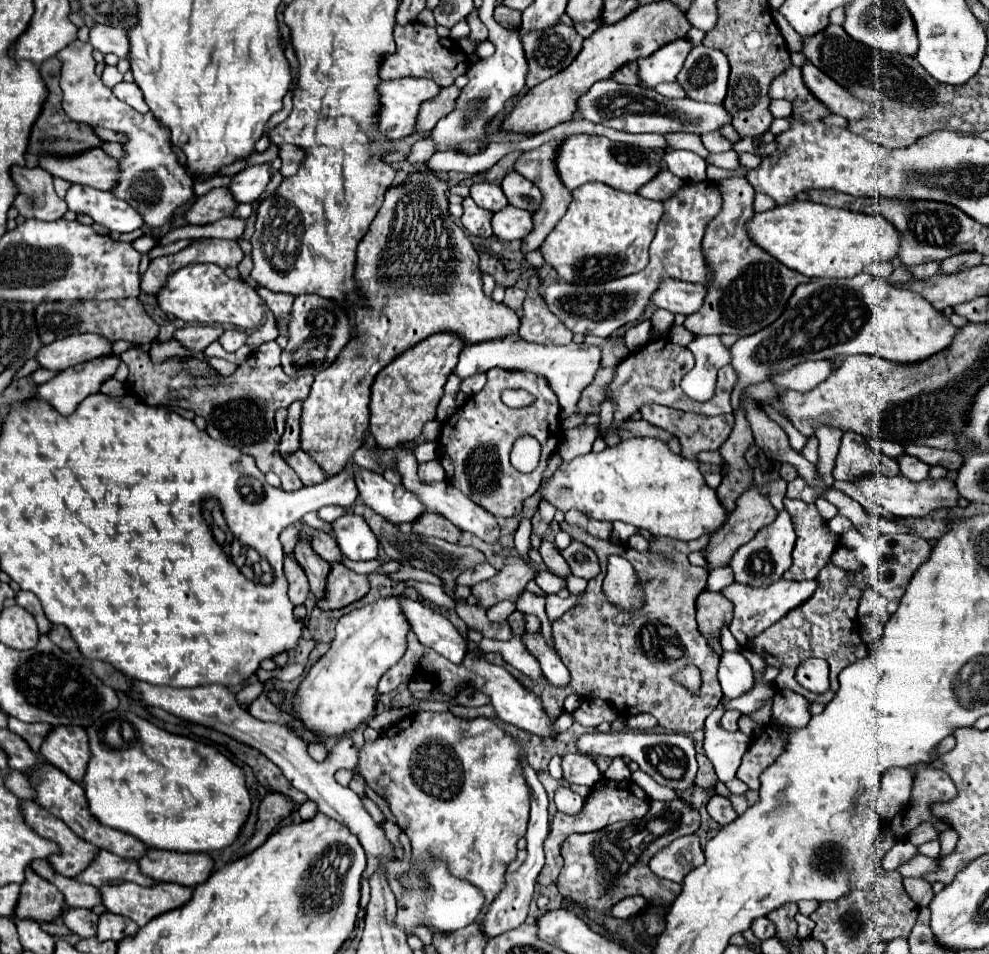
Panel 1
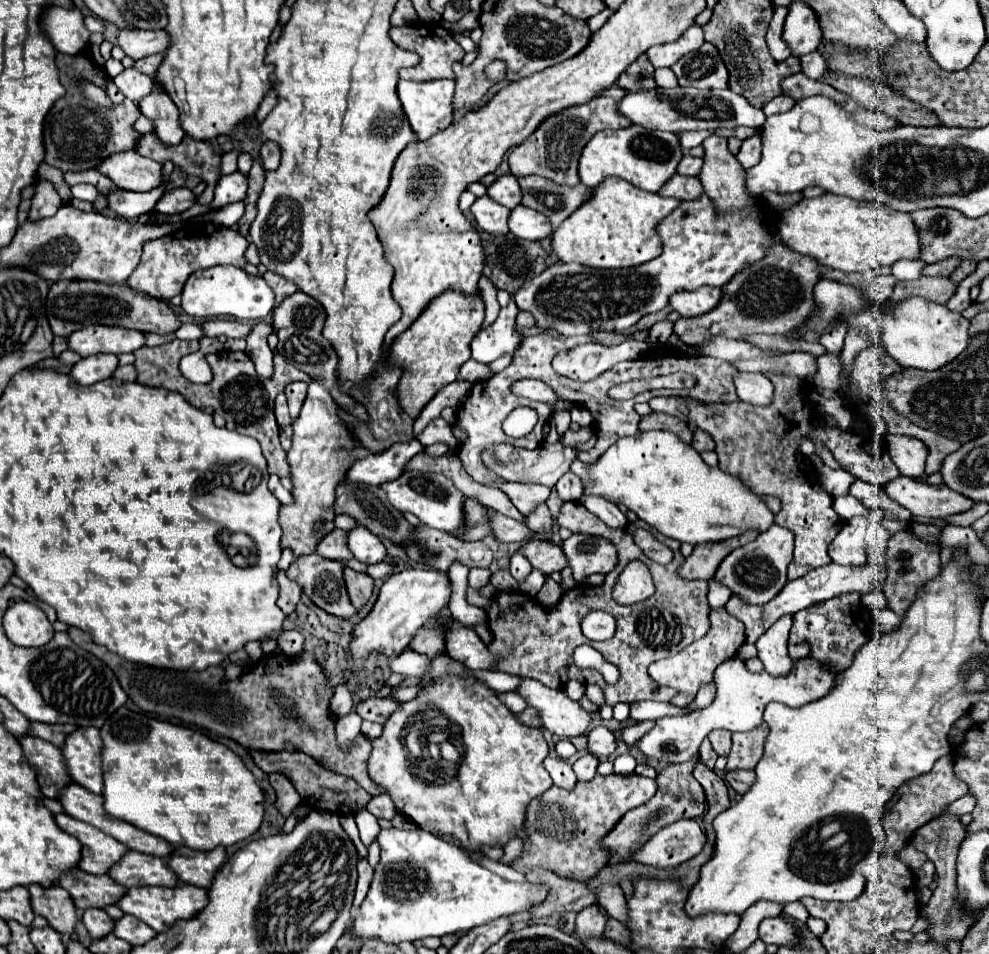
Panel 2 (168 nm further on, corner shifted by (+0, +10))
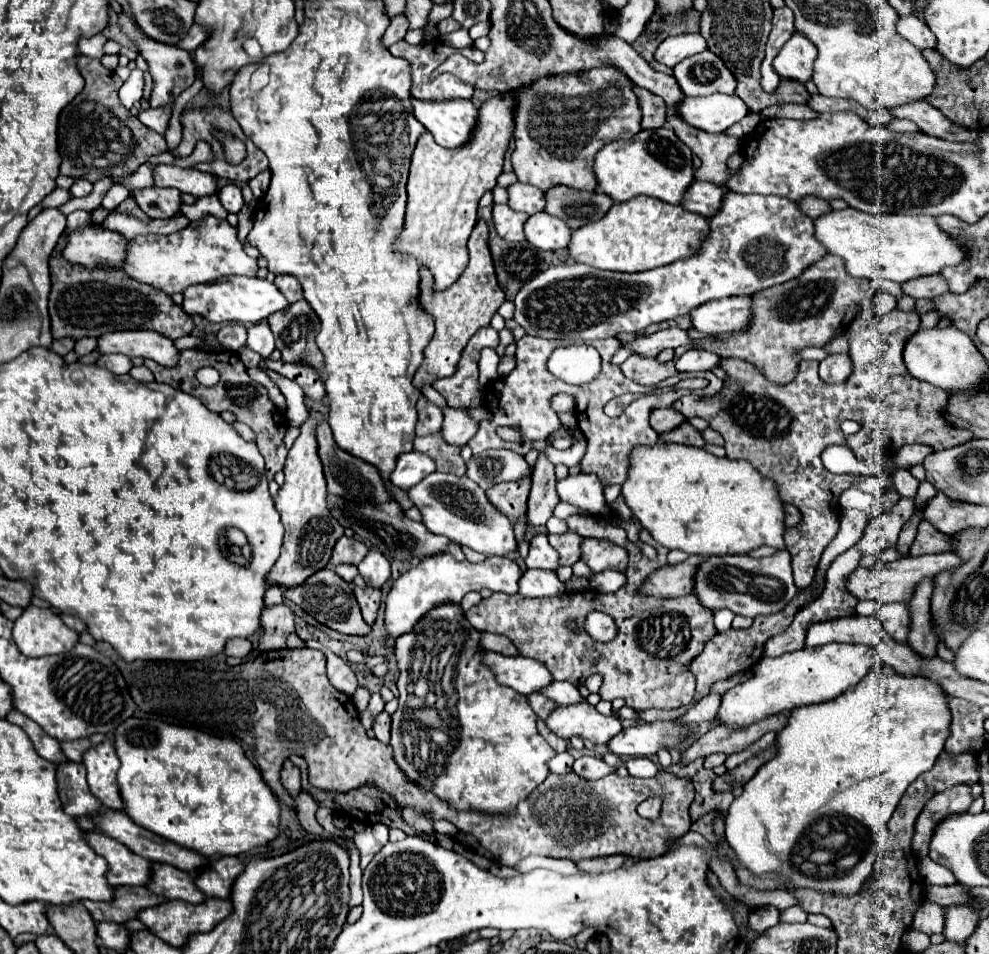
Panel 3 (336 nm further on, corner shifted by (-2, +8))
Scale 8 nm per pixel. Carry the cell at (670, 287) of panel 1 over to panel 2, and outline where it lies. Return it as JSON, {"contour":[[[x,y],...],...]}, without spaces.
{"contour":[[[703,286],[699,290],[681,290],[671,296],[671,308],[681,316],[697,316],[713,310],[721,298],[721,290],[713,286]]]}

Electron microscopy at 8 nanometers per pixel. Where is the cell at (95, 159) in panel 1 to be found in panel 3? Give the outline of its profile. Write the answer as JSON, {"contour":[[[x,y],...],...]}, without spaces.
{"contour":[[[159,164],[153,172],[155,184],[157,186],[171,186],[177,188],[179,192],[193,194],[195,198],[199,196],[213,196],[219,192],[217,178],[193,168],[181,168],[181,166],[169,166],[169,164]]]}

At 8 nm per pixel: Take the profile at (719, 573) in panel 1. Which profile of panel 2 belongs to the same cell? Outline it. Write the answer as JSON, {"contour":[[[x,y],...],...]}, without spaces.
{"contour":[[[709,578],[709,604],[711,606],[725,606],[729,596],[731,596],[731,590],[727,590],[725,586],[721,586],[719,582]]]}

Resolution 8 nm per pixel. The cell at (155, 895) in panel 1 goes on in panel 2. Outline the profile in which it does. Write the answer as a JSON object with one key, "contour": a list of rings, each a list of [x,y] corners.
{"contour":[[[179,882],[179,886],[173,886],[173,888],[135,886],[135,888],[129,888],[127,894],[123,894],[123,898],[119,898],[119,902],[117,902],[117,906],[125,914],[133,914],[141,922],[149,924],[155,932],[165,932],[179,918],[195,916],[199,910],[203,910],[205,904],[207,904],[207,890],[185,884],[185,882]]]}

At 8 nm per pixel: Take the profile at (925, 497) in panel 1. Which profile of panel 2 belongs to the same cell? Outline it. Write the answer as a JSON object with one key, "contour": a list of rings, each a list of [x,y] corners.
{"contour":[[[897,476],[891,482],[887,482],[883,490],[889,498],[897,500],[903,508],[907,508],[913,516],[919,518],[939,520],[973,508],[973,500],[951,490],[947,484],[931,486],[921,480]]]}

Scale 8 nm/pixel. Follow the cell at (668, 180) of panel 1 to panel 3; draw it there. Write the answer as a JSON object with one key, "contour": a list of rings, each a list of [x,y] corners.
{"contour":[[[695,180],[689,188],[689,192],[685,194],[685,200],[681,206],[689,212],[709,218],[709,216],[717,214],[717,208],[721,208],[721,196],[725,196],[725,192],[727,192],[725,186]]]}

